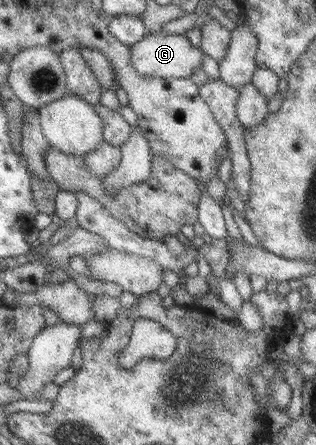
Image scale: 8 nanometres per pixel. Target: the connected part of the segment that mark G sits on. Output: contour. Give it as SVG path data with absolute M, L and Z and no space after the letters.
M153 32L132 46L131 63L138 74L147 78L184 79L193 76L193 72L201 67L203 53L203 50L190 42L187 36Z

